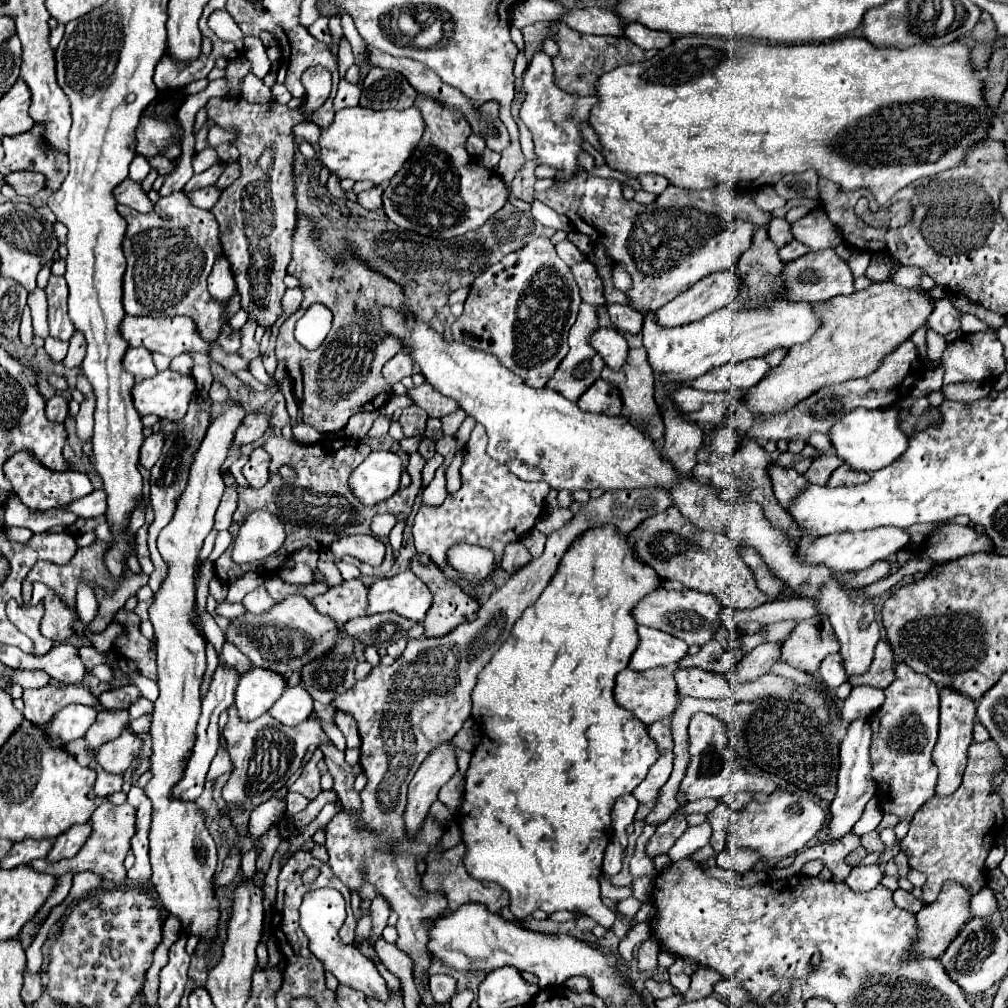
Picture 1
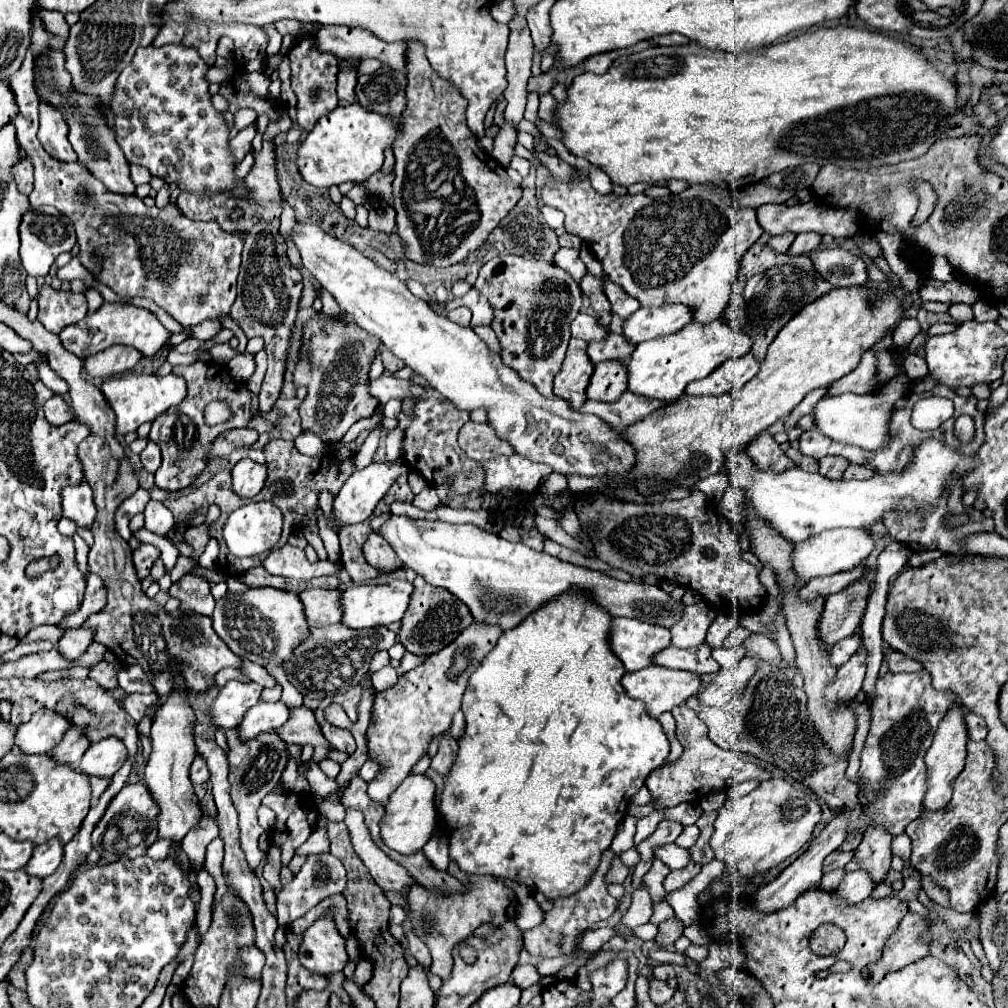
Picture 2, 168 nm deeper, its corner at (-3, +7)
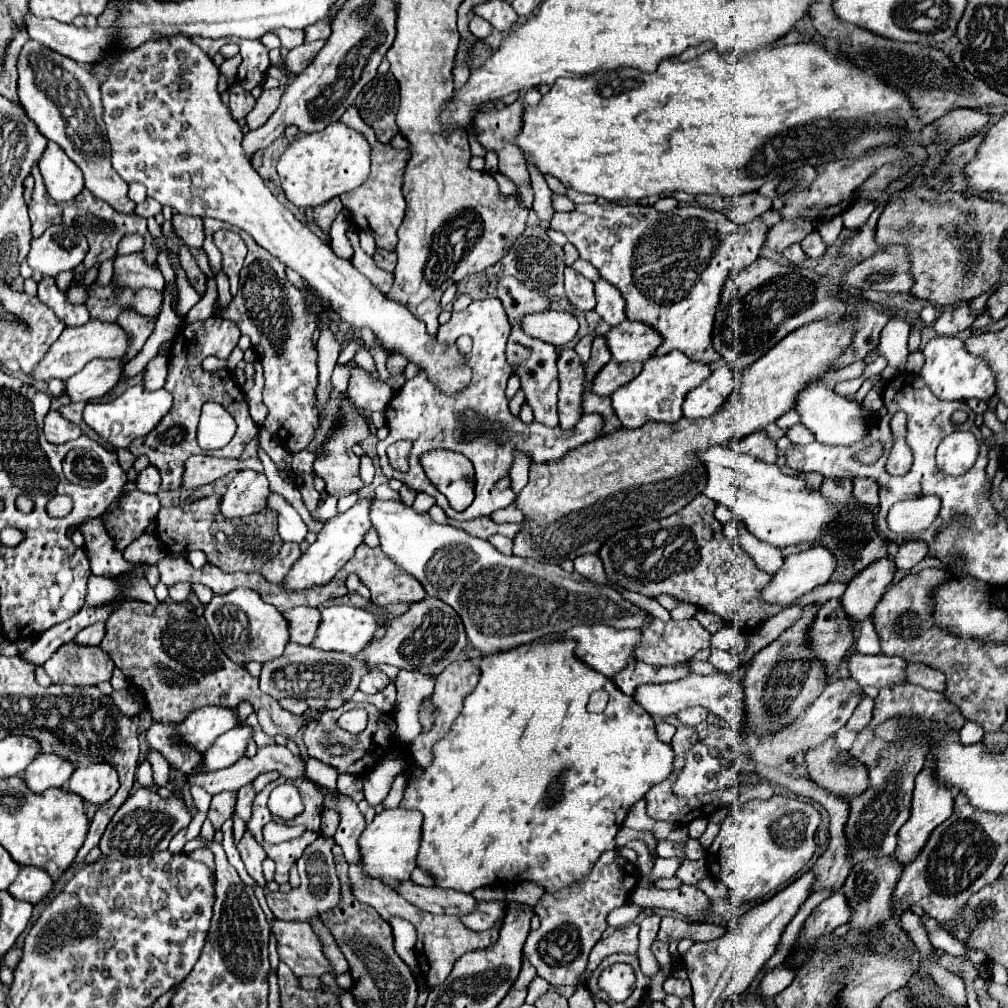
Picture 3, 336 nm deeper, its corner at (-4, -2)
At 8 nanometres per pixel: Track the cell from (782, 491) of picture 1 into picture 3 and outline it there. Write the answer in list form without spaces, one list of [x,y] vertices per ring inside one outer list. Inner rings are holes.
[[[755,432],[747,438],[735,440],[731,442],[731,446],[743,454],[751,454],[759,460],[765,460],[767,464],[775,464],[777,462],[777,448],[775,448],[775,440],[771,440],[765,432]]]

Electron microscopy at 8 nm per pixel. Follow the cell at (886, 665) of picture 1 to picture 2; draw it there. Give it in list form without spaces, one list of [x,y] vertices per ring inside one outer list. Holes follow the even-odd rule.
[[[890,647],[884,649],[886,657],[888,657],[888,667],[892,673],[900,673],[900,671],[922,671],[924,667],[918,665],[916,659],[904,655],[904,653],[898,653],[898,651],[892,651]]]

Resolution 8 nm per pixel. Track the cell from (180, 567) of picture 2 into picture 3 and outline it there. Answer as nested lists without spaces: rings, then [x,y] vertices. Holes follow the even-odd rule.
[[[175,584],[175,586],[169,588],[169,598],[171,598],[173,602],[185,602],[189,590],[191,590],[189,584]]]

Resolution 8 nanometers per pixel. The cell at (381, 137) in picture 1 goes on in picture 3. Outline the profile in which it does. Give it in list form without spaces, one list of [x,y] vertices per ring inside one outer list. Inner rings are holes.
[[[341,122],[329,124],[321,132],[297,138],[281,156],[277,172],[281,178],[283,192],[289,202],[299,208],[319,206],[333,196],[359,188],[369,178],[371,168],[371,148],[361,132],[347,128]]]

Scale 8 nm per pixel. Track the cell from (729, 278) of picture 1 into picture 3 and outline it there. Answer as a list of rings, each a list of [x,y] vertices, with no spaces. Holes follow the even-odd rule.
[[[625,320],[609,330],[607,344],[617,362],[643,362],[661,346],[661,336],[647,324]]]

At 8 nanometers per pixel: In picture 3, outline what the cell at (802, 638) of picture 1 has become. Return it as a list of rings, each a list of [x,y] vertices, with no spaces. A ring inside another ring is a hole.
[[[885,556],[883,560],[877,560],[877,564],[871,564],[849,582],[845,594],[841,596],[841,606],[851,618],[853,626],[863,624],[871,616],[877,602],[881,600],[881,596],[893,580],[893,570],[895,564],[891,564],[891,560]]]

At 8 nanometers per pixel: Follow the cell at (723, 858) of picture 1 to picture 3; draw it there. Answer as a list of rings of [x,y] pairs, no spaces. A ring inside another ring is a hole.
[[[624,904],[609,913],[607,923],[609,926],[615,928],[624,926],[627,923],[633,922],[642,911],[643,908],[640,908],[637,905]]]

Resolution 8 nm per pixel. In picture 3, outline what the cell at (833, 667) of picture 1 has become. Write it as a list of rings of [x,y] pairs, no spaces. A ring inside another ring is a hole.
[[[853,652],[847,658],[847,666],[851,676],[861,686],[875,686],[885,688],[889,684],[905,682],[905,666],[907,662],[901,658],[889,658],[885,654],[869,656],[861,652]]]

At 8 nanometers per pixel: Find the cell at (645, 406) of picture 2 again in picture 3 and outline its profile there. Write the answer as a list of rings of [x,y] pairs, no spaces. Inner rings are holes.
[[[485,298],[485,300],[475,300],[471,306],[463,312],[453,312],[449,322],[439,326],[437,338],[441,342],[453,342],[461,334],[469,334],[473,338],[473,350],[469,354],[469,364],[473,368],[473,382],[471,386],[457,398],[449,398],[441,394],[429,380],[425,372],[419,372],[413,380],[407,380],[401,390],[393,396],[393,400],[387,406],[387,428],[389,436],[377,444],[377,454],[379,454],[379,464],[383,468],[383,474],[387,478],[397,478],[411,486],[415,490],[415,478],[423,472],[423,466],[419,462],[423,452],[437,450],[437,448],[447,448],[447,450],[457,450],[465,454],[473,466],[475,466],[475,500],[471,506],[463,512],[457,510],[447,510],[447,504],[439,504],[449,518],[455,520],[469,520],[477,518],[483,514],[493,514],[499,508],[507,508],[513,500],[515,494],[511,488],[499,492],[493,488],[493,484],[509,474],[513,454],[511,450],[517,448],[523,454],[531,456],[533,462],[555,462],[561,456],[565,456],[569,450],[575,450],[595,438],[601,436],[601,416],[581,416],[577,426],[571,430],[563,430],[561,426],[549,428],[545,424],[533,422],[529,428],[523,426],[521,420],[513,418],[509,414],[509,400],[505,398],[505,386],[509,376],[513,374],[507,360],[505,360],[505,344],[509,336],[509,322],[507,314],[497,298]],[[397,440],[411,440],[413,450],[409,454],[409,470],[401,472],[395,470],[389,464],[387,458],[387,446],[391,446]]]

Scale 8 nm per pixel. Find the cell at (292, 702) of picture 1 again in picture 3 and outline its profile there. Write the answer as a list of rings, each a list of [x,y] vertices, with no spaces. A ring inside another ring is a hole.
[[[241,724],[215,740],[215,744],[203,752],[201,772],[213,772],[235,764],[235,760],[245,756],[249,740],[253,740],[255,730],[249,724]]]

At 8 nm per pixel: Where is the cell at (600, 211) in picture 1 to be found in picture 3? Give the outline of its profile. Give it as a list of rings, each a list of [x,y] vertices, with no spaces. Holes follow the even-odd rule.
[[[597,202],[575,206],[571,212],[555,212],[551,228],[561,230],[577,248],[579,256],[589,260],[601,278],[623,294],[629,320],[647,322],[663,336],[663,344],[655,354],[667,354],[677,348],[699,362],[715,362],[721,358],[711,346],[713,316],[721,300],[721,288],[737,268],[749,266],[759,256],[769,230],[761,218],[737,226],[725,212],[691,204],[677,206],[671,212],[657,212],[653,206],[599,206]]]

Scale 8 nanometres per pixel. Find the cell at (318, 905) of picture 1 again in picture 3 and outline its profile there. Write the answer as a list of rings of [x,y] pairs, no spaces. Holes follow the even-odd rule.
[[[273,922],[279,944],[279,958],[293,970],[297,978],[335,974],[333,964],[323,954],[323,944],[309,922]]]

